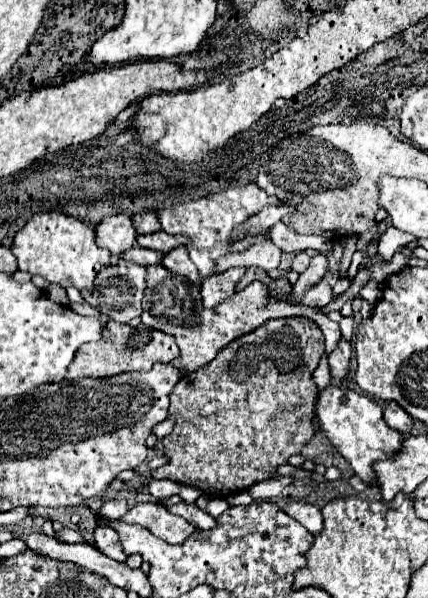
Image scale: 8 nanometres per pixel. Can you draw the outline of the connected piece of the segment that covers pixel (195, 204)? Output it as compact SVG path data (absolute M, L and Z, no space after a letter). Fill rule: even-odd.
M248 183L244 187L230 187L230 189L224 189L218 193L210 193L196 201L162 207L156 211L156 217L166 233L170 233L170 235L184 233L188 237L186 247L190 251L190 259L194 261L194 265L198 267L202 277L210 277L210 275L214 275L214 267L216 267L216 261L220 259L220 255L226 255L232 251L244 251L250 245L266 239L266 237L246 237L240 243L228 245L234 225L240 225L242 221L246 221L246 217L252 217L254 213L258 213L258 209L262 209L266 205L278 205L278 203L280 201L276 197L266 195L266 191L260 189L256 183Z

